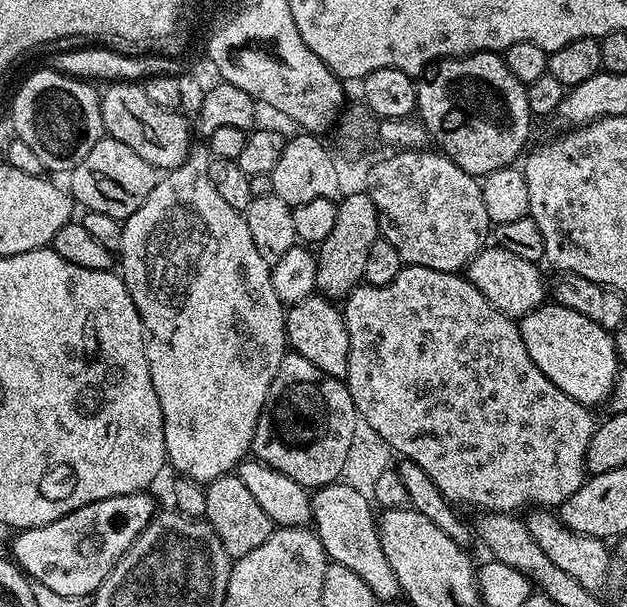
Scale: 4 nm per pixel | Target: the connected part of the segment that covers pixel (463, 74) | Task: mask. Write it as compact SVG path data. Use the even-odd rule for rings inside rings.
M472 51L470 55L460 55L458 57L444 57L428 66L425 74L417 83L417 115L421 120L426 134L435 138L434 146L438 148L442 154L454 161L461 169L465 169L465 173L482 177L493 173L502 167L510 167L516 162L515 158L519 154L524 154L523 146L527 143L527 138L531 135L531 122L533 116L529 109L529 97L527 96L527 84L517 81L517 77L513 77L513 72L509 69L509 65L505 65L502 54L498 51Z

